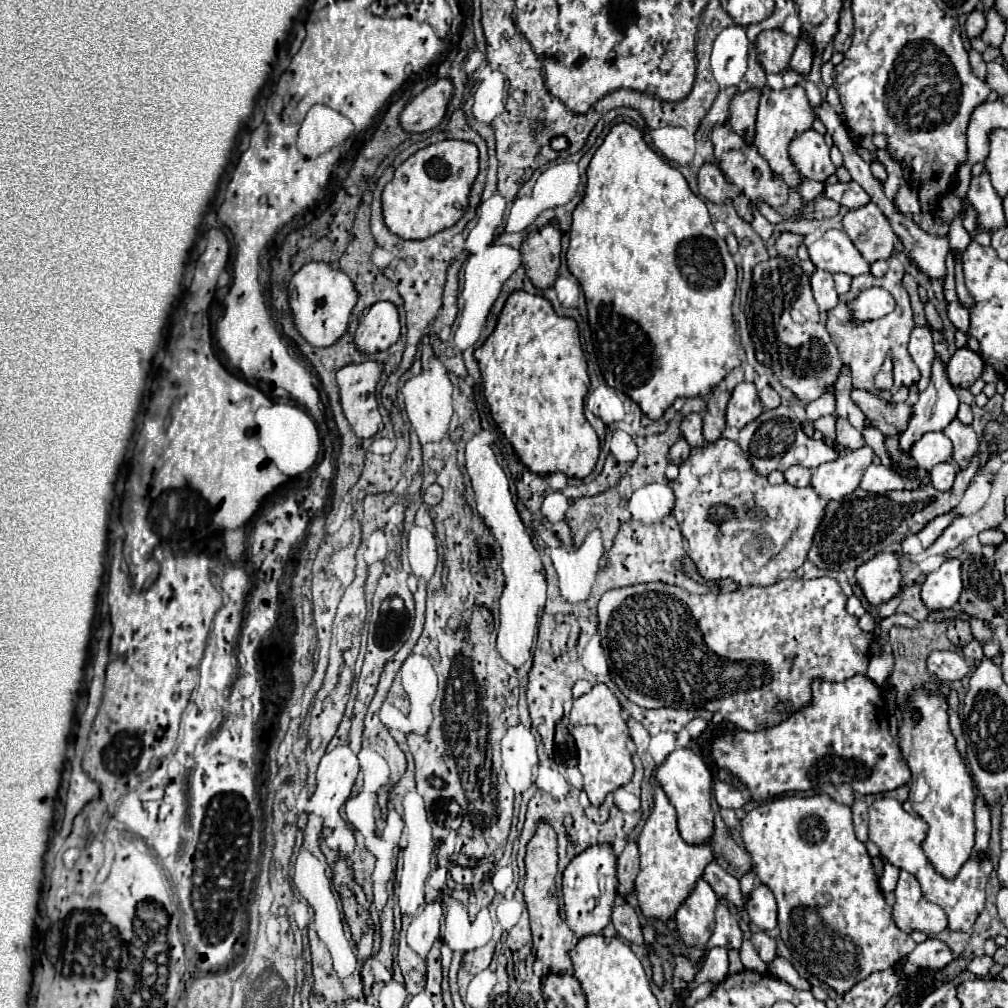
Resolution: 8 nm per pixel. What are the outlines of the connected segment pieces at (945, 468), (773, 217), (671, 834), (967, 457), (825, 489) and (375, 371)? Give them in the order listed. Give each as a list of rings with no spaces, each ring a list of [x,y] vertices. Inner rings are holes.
[[[944,462],[944,464],[936,464],[932,470],[930,470],[930,480],[932,480],[932,486],[940,492],[948,492],[954,484],[954,476],[956,476],[956,466],[950,464],[950,462]]]
[[[758,203],[757,208],[762,213],[762,215],[772,224],[777,224],[783,220],[782,216],[766,203]]]
[[[652,774],[650,784],[656,790],[654,808],[640,832],[638,850],[640,850],[640,874],[636,878],[636,896],[640,902],[640,910],[646,918],[670,920],[688,894],[694,890],[696,882],[704,872],[704,866],[712,862],[712,848],[710,844],[690,846],[682,840],[678,826],[676,826],[676,810],[668,802],[664,790],[660,788],[656,776]]]
[[[952,420],[946,428],[944,434],[952,440],[954,446],[954,462],[958,464],[958,468],[968,466],[968,462],[974,458],[976,450],[978,450],[978,438],[976,432],[972,430],[972,426],[962,424],[960,420]]]
[[[864,444],[854,452],[816,466],[812,474],[814,492],[818,496],[824,496],[826,500],[840,500],[852,494],[854,488],[860,484],[864,470],[872,464],[874,456],[874,450]]]
[[[366,360],[362,364],[348,364],[338,370],[338,386],[340,386],[340,402],[346,420],[354,428],[354,432],[360,438],[372,438],[382,430],[382,416],[378,412],[378,400],[376,400],[376,384],[384,372],[384,364],[378,360]]]

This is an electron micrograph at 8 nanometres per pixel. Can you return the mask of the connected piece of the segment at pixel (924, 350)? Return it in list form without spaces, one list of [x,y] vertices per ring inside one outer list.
[[[916,326],[912,330],[908,352],[910,352],[912,360],[916,362],[920,374],[924,378],[930,378],[930,370],[932,370],[932,362],[934,362],[934,348],[932,348],[932,334],[926,326]]]

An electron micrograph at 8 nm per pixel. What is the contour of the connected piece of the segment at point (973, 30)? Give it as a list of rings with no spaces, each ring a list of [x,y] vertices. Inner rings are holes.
[[[972,10],[972,12],[968,14],[968,20],[966,20],[966,34],[968,34],[968,38],[980,36],[984,28],[986,28],[984,12],[980,12],[980,10]]]

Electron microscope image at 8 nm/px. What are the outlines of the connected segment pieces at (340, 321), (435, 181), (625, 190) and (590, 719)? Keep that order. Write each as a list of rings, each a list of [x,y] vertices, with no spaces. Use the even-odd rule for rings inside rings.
[[[308,262],[304,264],[288,284],[290,308],[298,332],[318,348],[332,346],[348,328],[348,316],[358,300],[354,282],[330,262]]]
[[[444,140],[418,150],[396,168],[392,182],[384,188],[382,210],[388,230],[404,240],[424,240],[454,226],[468,206],[470,188],[476,176],[478,148],[472,142]],[[456,172],[460,172],[460,176],[452,178]]]
[[[616,124],[590,160],[586,196],[576,206],[574,216],[572,216],[566,264],[584,290],[586,306],[588,306],[588,322],[590,322],[592,338],[594,338],[594,346],[596,346],[596,358],[598,358],[598,366],[600,366],[600,372],[602,372],[606,384],[616,388],[618,392],[624,392],[626,396],[630,396],[648,418],[652,418],[652,420],[662,418],[664,412],[674,404],[676,398],[706,396],[714,386],[720,384],[720,380],[730,370],[740,366],[736,330],[734,330],[734,320],[732,320],[732,300],[734,300],[734,292],[736,292],[736,266],[732,262],[732,254],[728,252],[724,238],[720,238],[716,234],[704,200],[698,198],[690,190],[682,172],[676,170],[674,166],[670,166],[662,156],[658,156],[644,142],[642,132],[630,124]]]
[[[596,684],[588,694],[574,700],[572,712],[568,716],[568,732],[576,740],[578,768],[584,776],[584,790],[592,806],[600,806],[606,794],[628,784],[634,772],[630,734],[626,728],[626,720],[622,716],[622,706],[606,684]]]

